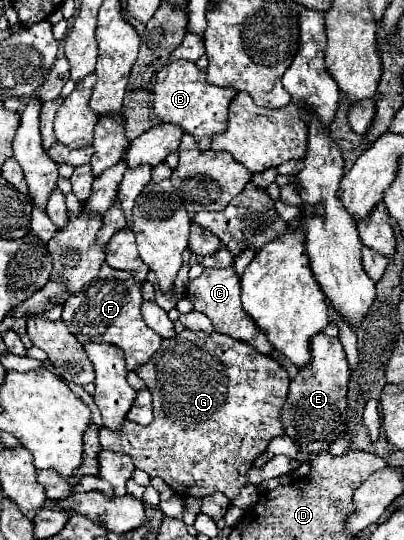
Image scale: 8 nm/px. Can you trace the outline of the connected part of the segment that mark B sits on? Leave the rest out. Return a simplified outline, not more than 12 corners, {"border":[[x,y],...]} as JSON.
{"border":[[176,60],[156,74],[154,112],[198,148],[226,130],[236,90]]}

